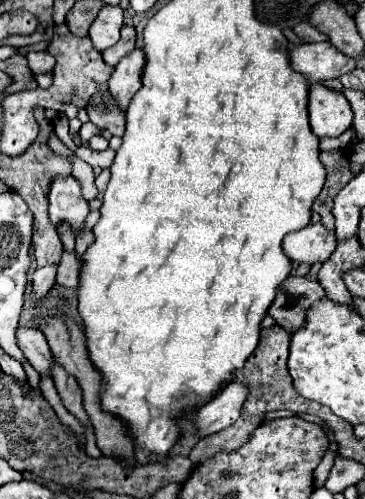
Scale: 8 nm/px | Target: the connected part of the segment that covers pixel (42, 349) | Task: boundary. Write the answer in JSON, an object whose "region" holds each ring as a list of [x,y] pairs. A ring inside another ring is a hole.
{"region":[[[18,328],[16,330],[16,338],[18,344],[22,348],[22,352],[28,356],[28,362],[40,372],[50,376],[52,364],[54,364],[54,356],[50,352],[48,342],[44,340],[44,334],[40,330],[34,328]]]}

